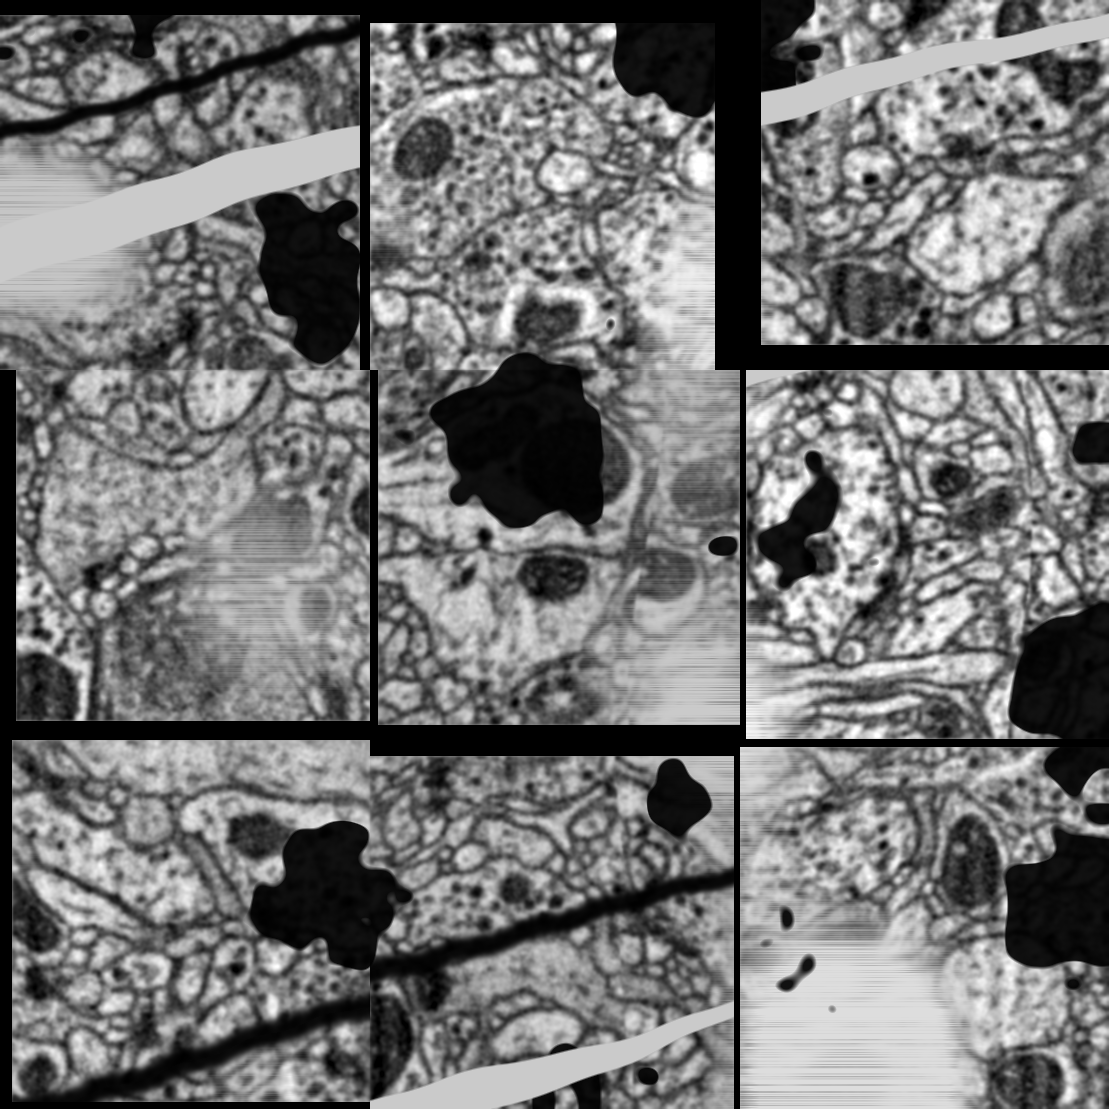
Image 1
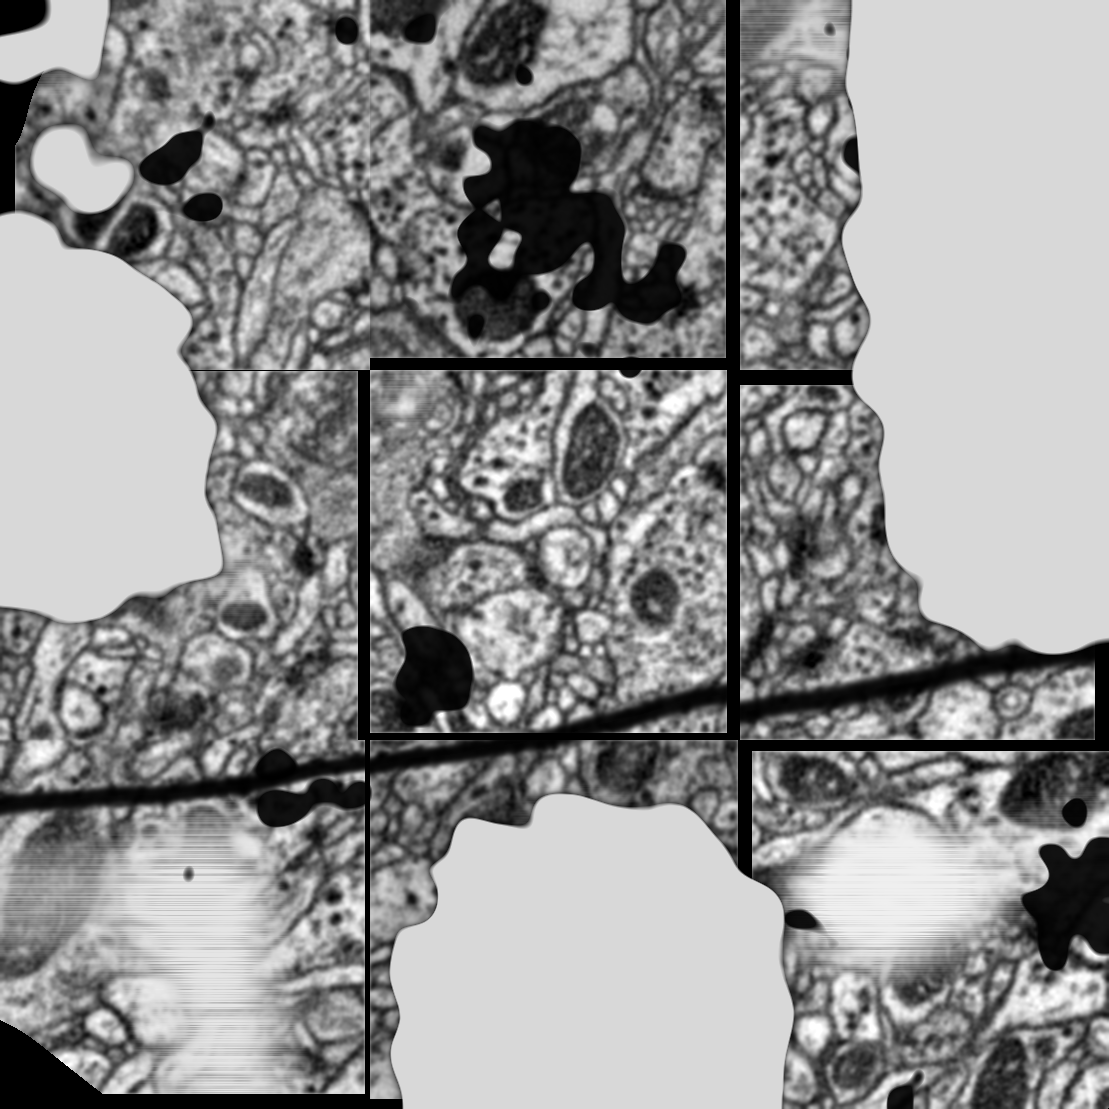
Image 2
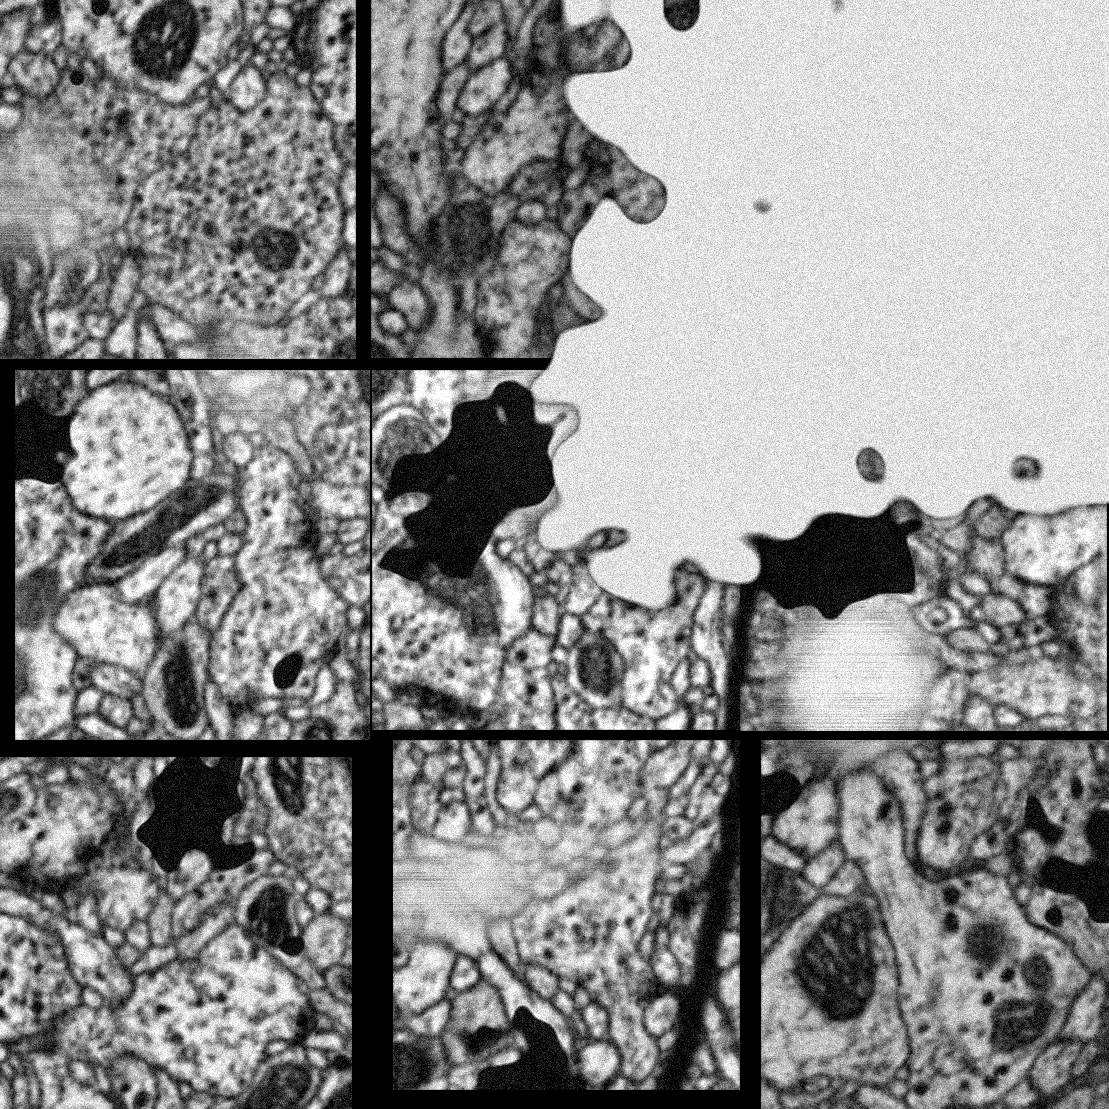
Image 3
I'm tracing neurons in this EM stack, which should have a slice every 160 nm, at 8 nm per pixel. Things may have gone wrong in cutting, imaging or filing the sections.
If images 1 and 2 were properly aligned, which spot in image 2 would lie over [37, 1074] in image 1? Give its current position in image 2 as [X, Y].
[248, 602]

